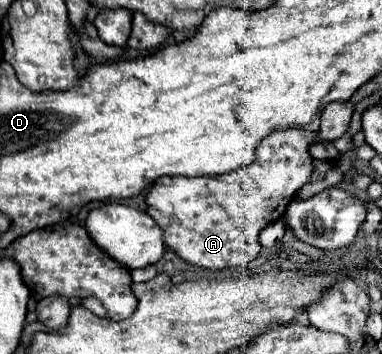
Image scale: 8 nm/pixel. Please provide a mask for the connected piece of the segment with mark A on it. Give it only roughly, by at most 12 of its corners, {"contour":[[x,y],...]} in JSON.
{"contour":[[317,133],[265,137],[255,161],[159,177],[147,213],[207,269],[247,265],[309,181]]}

